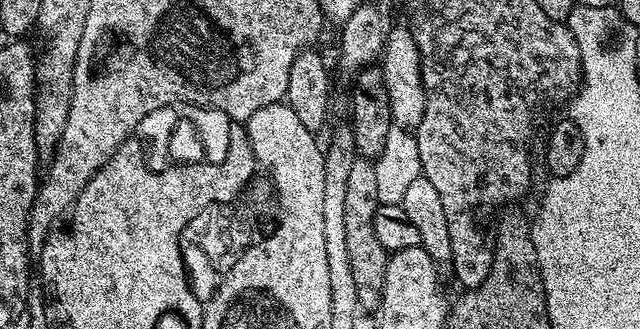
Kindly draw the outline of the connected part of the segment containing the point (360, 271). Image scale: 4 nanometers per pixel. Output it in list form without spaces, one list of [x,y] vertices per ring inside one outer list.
[[[355,156],[345,193],[344,240],[348,246],[348,263],[352,266],[352,279],[356,282],[356,299],[363,310],[374,311],[382,304],[388,250],[380,247],[380,239],[376,239],[376,227],[372,227],[372,219],[379,207],[373,160]]]

